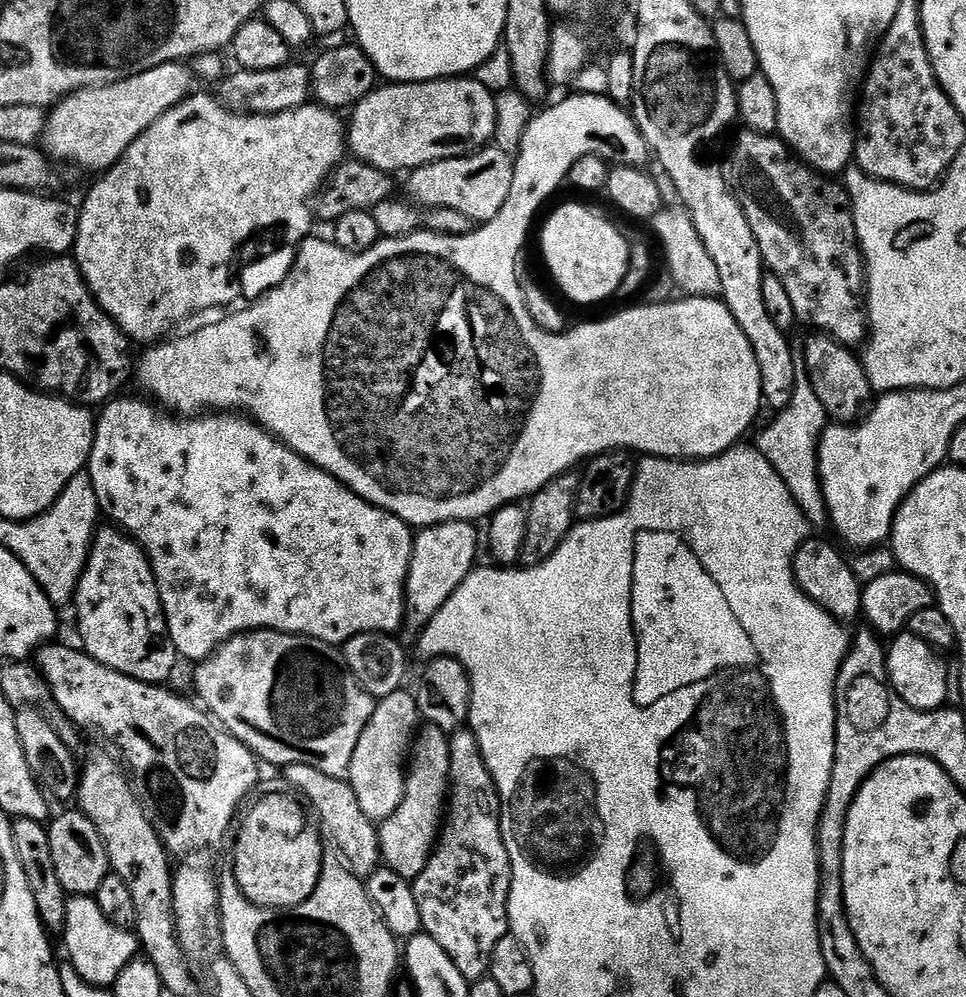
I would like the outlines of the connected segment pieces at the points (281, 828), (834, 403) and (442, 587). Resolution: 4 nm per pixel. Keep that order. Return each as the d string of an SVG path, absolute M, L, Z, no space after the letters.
M288 794L261 795L259 797L261 800L248 813L246 813L247 811L243 813L244 821L242 821L243 816L239 821L239 824L241 823L240 833L236 836L236 853L232 856L230 870L235 874L244 897L260 908L283 910L296 908L302 902L306 902L306 898L310 898L314 894L320 881L320 872L324 868L325 841L315 827L312 829L308 825L308 820L304 817L303 810L300 809L301 801L299 799L291 800L290 797L291 795Z
M812 334L802 345L802 351L810 386L825 407L826 416L841 424L851 424L861 419L867 413L874 396L870 378L866 378L863 359L857 353L855 356L852 353L855 351L849 345L839 344L827 334Z
M451 520L445 524L434 524L430 528L419 529L412 542L412 561L408 571L406 612L420 626L436 617L438 610L462 586L464 579L477 567L475 523L467 520Z

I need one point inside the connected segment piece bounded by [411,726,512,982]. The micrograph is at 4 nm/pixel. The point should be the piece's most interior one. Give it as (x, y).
(463, 894)

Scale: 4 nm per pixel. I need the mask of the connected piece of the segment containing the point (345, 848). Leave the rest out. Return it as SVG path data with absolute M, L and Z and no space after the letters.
M289 764L283 769L283 779L287 780L289 789L301 792L299 795L305 801L312 800L316 812L320 815L319 827L326 833L327 839L337 844L339 855L343 863L351 868L355 876L367 878L376 873L381 867L380 858L380 834L377 825L366 814L362 814L362 808L358 806L358 800L354 798L354 790L347 780L330 778L330 774L322 774L322 770L314 770L314 766L302 766L301 764Z

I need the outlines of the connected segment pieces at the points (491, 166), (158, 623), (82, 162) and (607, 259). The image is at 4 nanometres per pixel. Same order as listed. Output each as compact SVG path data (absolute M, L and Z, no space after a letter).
M489 146L472 153L471 156L446 158L442 162L411 169L407 177L409 194L418 203L424 204L425 209L462 210L462 214L469 216L473 222L494 218L498 210L502 210L514 182L513 157L507 156L502 149L496 147Z
M115 526L107 527L101 527L92 540L92 552L88 555L76 591L74 609L76 608L76 624L80 627L79 643L83 651L102 662L102 666L110 666L110 670L118 670L147 684L167 685L167 680L171 678L178 663L178 657L168 633L168 623L164 617L164 607L158 594L158 582L154 578L152 564L144 549L127 532Z
M173 62L154 66L154 70L139 72L113 84L103 84L97 88L84 88L81 92L72 92L47 113L47 155L53 161L65 160L66 163L77 164L78 167L85 168L88 172L103 174L120 161L128 147L150 125L158 122L158 118L162 118L162 114L166 114L174 106L178 106L187 96L193 95L192 84L194 85L194 77L191 71L183 63Z
M564 204L544 224L544 233L540 236L540 248L544 251L544 260L548 263L548 272L556 279L556 284L576 304L600 304L614 297L620 291L622 278L626 278L628 269L629 237L624 237L610 221L580 204Z

